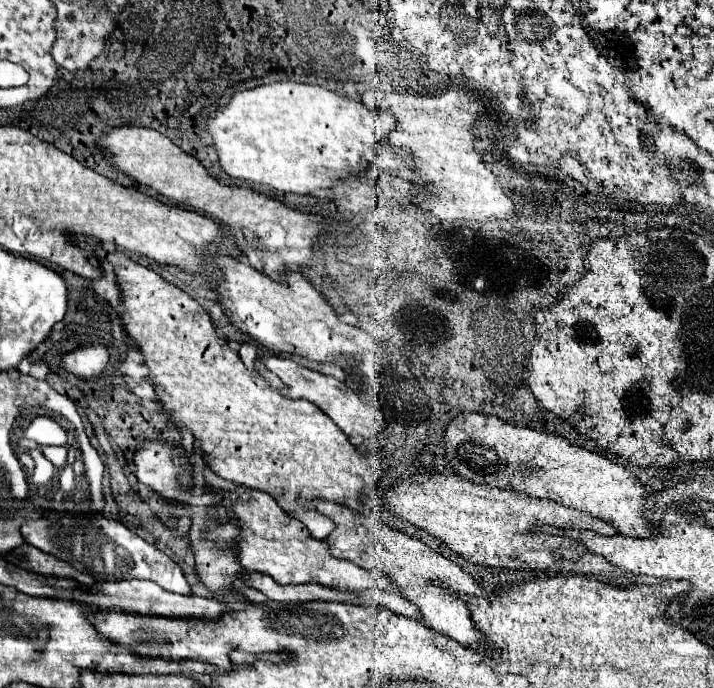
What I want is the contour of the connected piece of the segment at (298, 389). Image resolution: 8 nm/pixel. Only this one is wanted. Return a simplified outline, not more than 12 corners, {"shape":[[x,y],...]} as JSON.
{"shape":[[238,349],[260,359],[288,387],[286,395],[320,407],[346,435],[370,439],[384,417],[338,379],[292,359]]}

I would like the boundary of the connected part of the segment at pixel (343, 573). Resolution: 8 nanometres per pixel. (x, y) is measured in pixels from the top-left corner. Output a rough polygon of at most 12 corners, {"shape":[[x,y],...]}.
{"shape":[[226,491],[238,559],[282,585],[400,595],[386,573],[332,557],[268,493]]}

